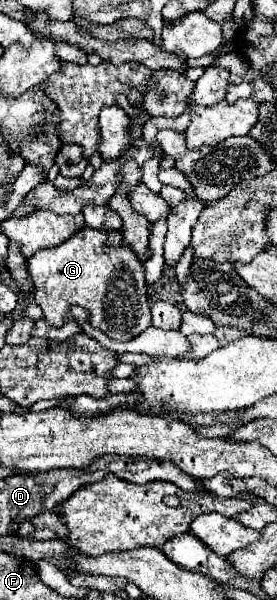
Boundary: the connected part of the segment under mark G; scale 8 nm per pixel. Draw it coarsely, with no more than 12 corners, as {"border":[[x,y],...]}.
{"border":[[108,230],[28,258],[52,326],[68,306],[114,340],[150,326],[144,266]]}

